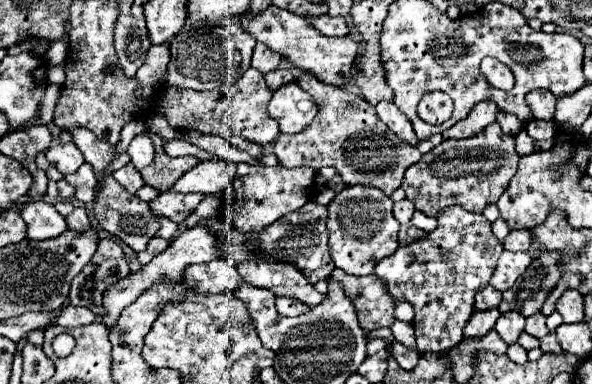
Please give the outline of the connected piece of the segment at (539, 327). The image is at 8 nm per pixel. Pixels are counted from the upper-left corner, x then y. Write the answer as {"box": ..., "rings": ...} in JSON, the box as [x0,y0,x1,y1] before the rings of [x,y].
{"box":[525,313,549,339],"rings":[[[535,313],[533,317],[527,319],[527,325],[525,325],[525,331],[537,339],[545,337],[549,333],[547,325],[545,325],[545,317],[541,317],[541,313]]]}

